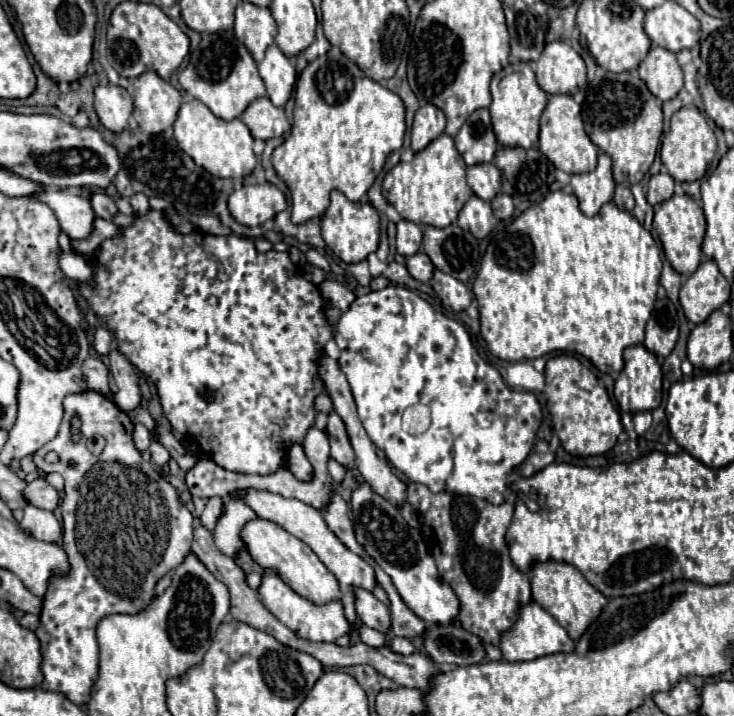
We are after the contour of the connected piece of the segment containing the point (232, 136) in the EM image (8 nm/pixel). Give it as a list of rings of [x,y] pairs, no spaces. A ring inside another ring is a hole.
[[[196,99],[182,103],[178,111],[178,119],[174,123],[174,137],[180,149],[186,155],[190,155],[196,165],[204,167],[214,177],[242,179],[242,177],[248,177],[256,167],[256,155],[252,151],[254,139],[248,127],[240,119],[234,119],[234,121],[218,119],[204,103]]]

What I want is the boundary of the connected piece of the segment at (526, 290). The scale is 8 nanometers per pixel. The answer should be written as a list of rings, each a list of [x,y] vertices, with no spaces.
[[[552,191],[542,203],[532,205],[530,209],[526,209],[502,233],[498,233],[496,237],[492,237],[492,241],[490,241],[484,257],[482,257],[482,265],[480,265],[478,277],[476,277],[474,287],[472,287],[472,291],[476,295],[476,301],[478,301],[478,309],[480,309],[482,337],[488,343],[490,353],[496,355],[498,359],[504,359],[504,361],[536,359],[536,357],[542,357],[542,355],[552,353],[552,351],[570,351],[570,353],[578,353],[578,355],[590,359],[592,365],[598,371],[602,371],[602,373],[616,373],[624,365],[622,351],[626,347],[630,347],[630,345],[640,345],[644,341],[644,327],[646,327],[646,321],[650,319],[652,309],[654,309],[660,271],[662,271],[662,261],[660,261],[658,245],[656,245],[654,237],[634,219],[634,215],[630,215],[628,211],[620,211],[614,203],[606,203],[600,209],[598,215],[586,217],[578,209],[578,199],[572,193]]]

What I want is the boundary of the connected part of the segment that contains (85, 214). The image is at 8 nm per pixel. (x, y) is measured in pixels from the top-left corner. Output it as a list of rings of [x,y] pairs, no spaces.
[[[42,189],[42,193],[30,195],[34,201],[42,201],[50,205],[50,209],[56,213],[62,231],[70,239],[84,239],[92,231],[94,223],[94,211],[90,207],[90,201],[70,189]]]

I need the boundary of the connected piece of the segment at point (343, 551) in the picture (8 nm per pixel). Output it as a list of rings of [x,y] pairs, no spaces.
[[[246,489],[246,491],[236,491],[234,495],[240,495],[240,493],[244,495],[244,501],[256,511],[258,517],[280,525],[290,535],[304,541],[318,555],[318,559],[336,575],[340,585],[344,585],[344,587],[354,585],[354,587],[362,587],[362,589],[368,589],[368,591],[372,591],[378,585],[374,565],[370,561],[366,561],[364,557],[360,557],[360,555],[352,553],[350,549],[346,549],[346,545],[342,545],[342,541],[328,529],[322,513],[318,509],[314,509],[312,505],[306,505],[306,503],[302,503],[298,499],[286,499],[286,497],[270,493],[270,491]]]

